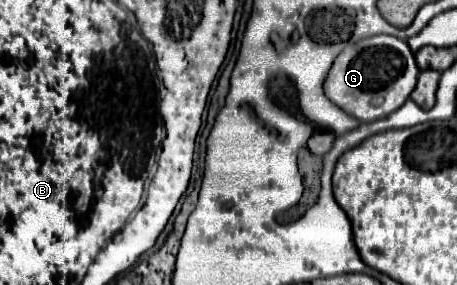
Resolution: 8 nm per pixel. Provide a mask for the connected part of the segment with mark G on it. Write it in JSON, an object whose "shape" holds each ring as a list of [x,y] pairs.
{"shape":[[[372,36],[346,46],[336,58],[324,82],[326,96],[346,114],[360,122],[380,120],[398,110],[412,94],[418,78],[418,66],[410,46],[396,36]]]}

